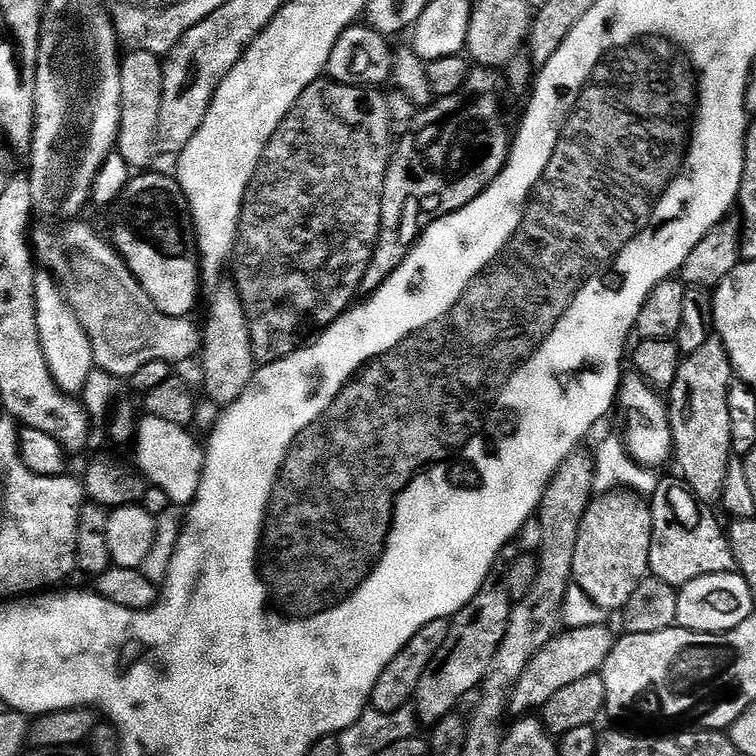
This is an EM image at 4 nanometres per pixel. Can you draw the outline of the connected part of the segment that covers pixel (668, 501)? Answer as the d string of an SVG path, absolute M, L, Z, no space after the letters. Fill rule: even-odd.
M675 479L662 481L657 486L656 493L650 496L652 541L648 571L679 590L694 582L694 578L735 572L737 566L725 525L720 525L719 518L712 513L715 511L709 505L697 500L683 479Z

